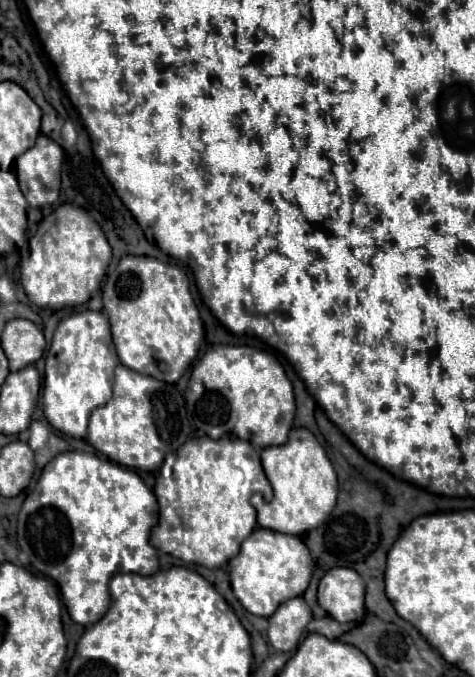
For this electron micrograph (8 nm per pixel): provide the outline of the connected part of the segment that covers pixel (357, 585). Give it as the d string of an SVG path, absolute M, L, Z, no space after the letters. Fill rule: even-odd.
M331 568L319 582L319 606L337 622L359 622L365 616L365 584L353 568Z

